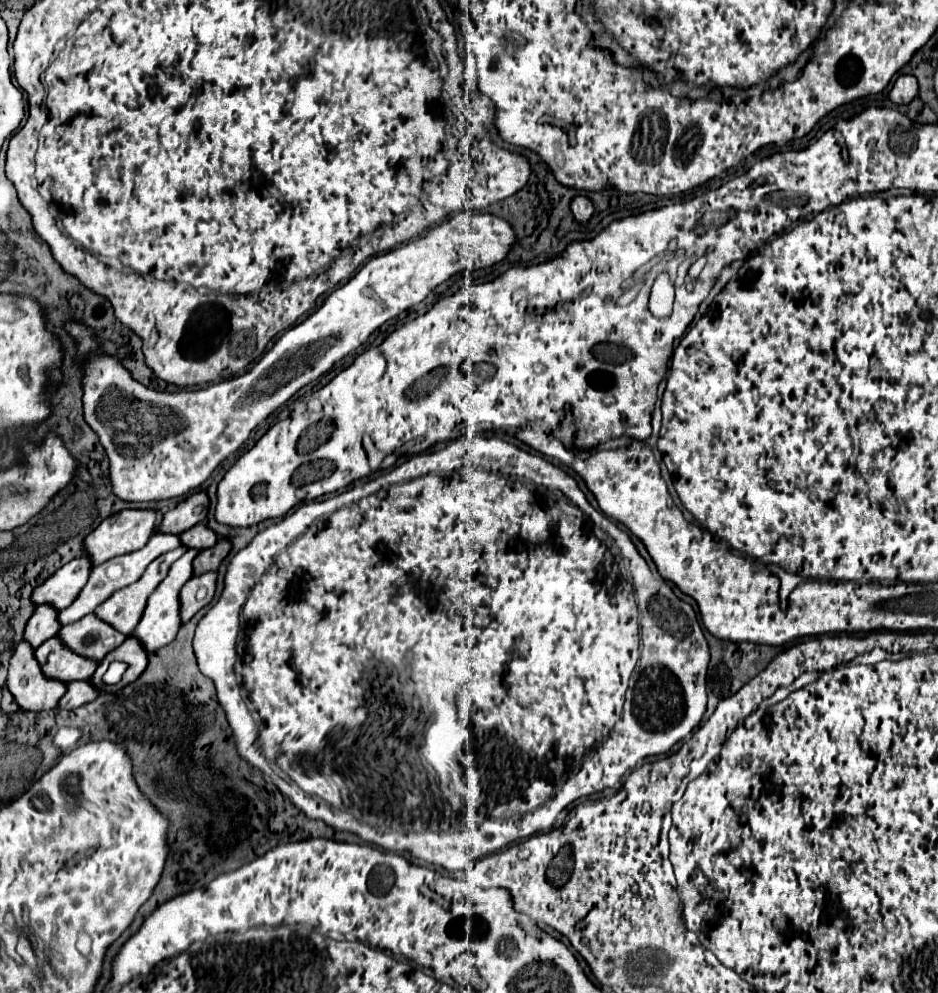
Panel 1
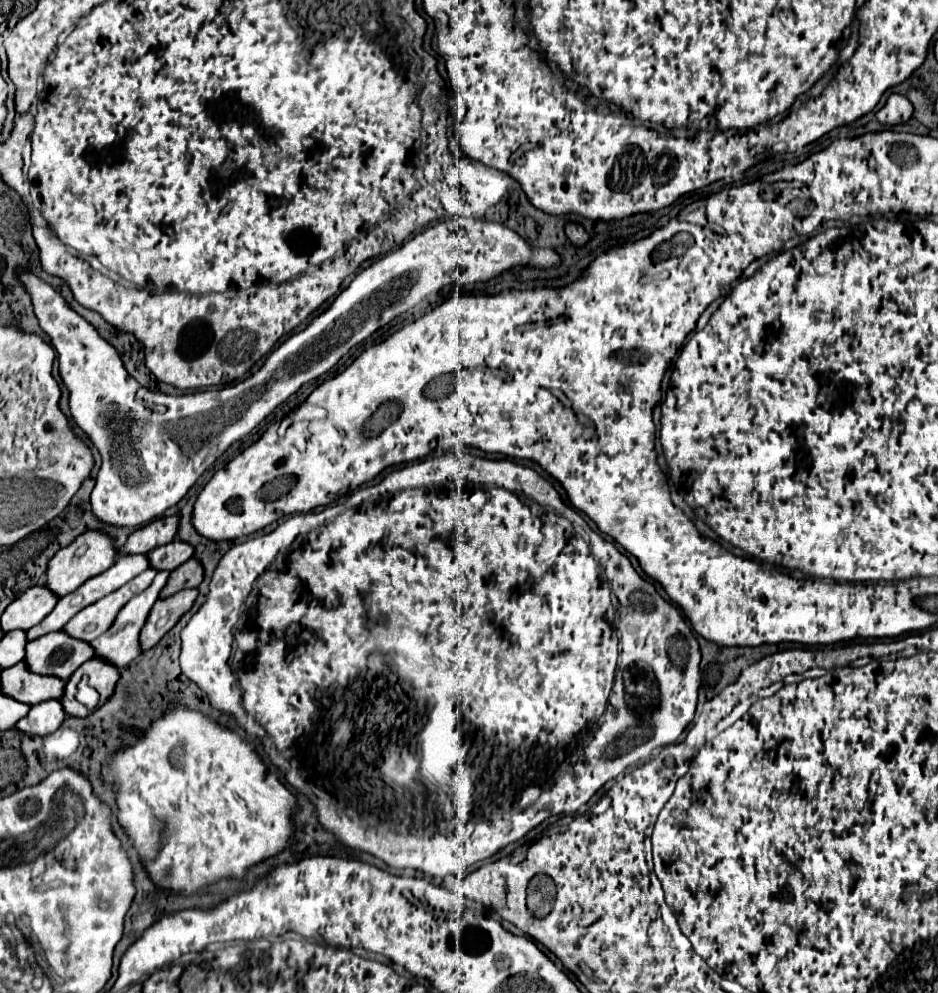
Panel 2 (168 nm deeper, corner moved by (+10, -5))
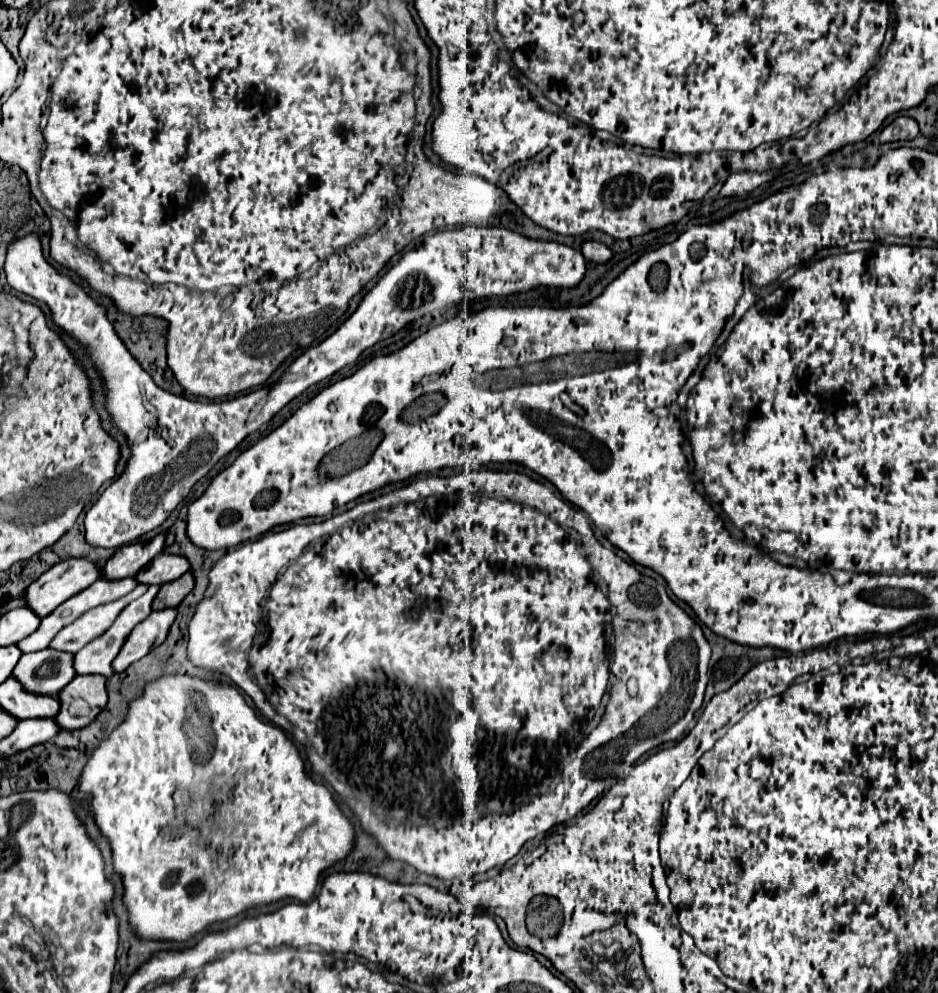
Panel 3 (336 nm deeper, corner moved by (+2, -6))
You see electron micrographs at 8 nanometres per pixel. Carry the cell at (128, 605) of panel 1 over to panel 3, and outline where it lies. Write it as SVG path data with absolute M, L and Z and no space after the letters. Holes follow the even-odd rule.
M140 583L134 591L130 591L128 595L116 599L114 603L106 603L100 607L94 607L90 611L86 611L82 617L78 617L74 623L70 623L68 627L64 627L50 643L52 649L60 649L60 651L70 651L76 653L80 651L84 645L88 645L92 639L104 635L104 631L108 631L112 627L112 623L116 621L116 617L120 615L120 611L132 603L134 599L138 599L144 591L148 589L148 585Z

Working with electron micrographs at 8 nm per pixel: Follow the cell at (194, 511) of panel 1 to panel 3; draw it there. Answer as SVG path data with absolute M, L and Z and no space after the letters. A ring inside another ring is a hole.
M158 533L150 541L138 541L132 545L120 547L102 567L104 577L108 579L124 579L136 575L144 565L148 565L156 555L164 551L166 533Z

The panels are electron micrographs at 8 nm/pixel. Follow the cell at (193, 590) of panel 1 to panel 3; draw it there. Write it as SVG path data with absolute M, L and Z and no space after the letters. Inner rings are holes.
M174 607L152 611L146 621L136 625L136 629L132 631L132 637L128 637L128 641L124 643L120 657L116 657L116 661L112 663L114 671L116 673L124 671L130 663L142 659L146 653L150 653L152 649L162 645L166 641L168 631L170 631L174 621L176 621L176 609Z

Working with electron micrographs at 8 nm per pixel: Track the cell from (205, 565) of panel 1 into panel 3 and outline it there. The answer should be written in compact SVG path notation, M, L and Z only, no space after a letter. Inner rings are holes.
M188 571L180 579L164 583L160 587L160 593L156 595L152 609L158 611L158 609L166 609L166 607L178 607L192 589L194 589L194 575L192 575L192 571Z

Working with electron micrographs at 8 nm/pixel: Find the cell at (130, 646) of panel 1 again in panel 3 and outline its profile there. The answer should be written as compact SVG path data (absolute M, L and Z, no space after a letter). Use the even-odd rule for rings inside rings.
M78 675L74 677L58 695L60 699L60 713L56 715L56 721L60 721L62 729L82 729L94 721L94 717L104 709L106 705L106 677L100 675Z

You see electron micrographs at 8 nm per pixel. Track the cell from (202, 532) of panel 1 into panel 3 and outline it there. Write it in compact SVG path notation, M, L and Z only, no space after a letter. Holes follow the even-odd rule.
M160 553L136 575L136 579L146 585L164 585L182 577L188 569L190 569L190 563L184 561L184 557Z

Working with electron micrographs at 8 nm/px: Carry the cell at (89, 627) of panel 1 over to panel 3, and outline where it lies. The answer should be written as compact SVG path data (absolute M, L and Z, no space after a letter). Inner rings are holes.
M48 647L22 655L12 675L24 685L24 689L30 689L30 693L56 697L56 693L60 693L76 677L72 661L74 653Z

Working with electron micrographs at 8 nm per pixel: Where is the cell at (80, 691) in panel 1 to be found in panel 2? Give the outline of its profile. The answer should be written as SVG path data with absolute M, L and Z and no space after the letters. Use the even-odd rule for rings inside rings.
M46 700L44 704L36 704L30 708L28 716L24 716L14 728L18 728L24 734L34 736L46 736L60 728L66 714L58 700Z

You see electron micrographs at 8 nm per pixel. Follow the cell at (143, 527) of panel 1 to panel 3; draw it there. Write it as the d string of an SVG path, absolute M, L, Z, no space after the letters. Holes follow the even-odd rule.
M86 557L64 559L50 567L28 587L26 605L40 613L40 617L46 617L60 603L90 587L100 577L102 569L96 563L90 563Z

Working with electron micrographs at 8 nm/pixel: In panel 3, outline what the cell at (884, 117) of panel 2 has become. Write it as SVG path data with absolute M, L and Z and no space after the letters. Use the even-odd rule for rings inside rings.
M896 117L894 123L886 125L880 131L880 143L892 143L892 141L906 141L914 139L918 135L918 123L912 117Z

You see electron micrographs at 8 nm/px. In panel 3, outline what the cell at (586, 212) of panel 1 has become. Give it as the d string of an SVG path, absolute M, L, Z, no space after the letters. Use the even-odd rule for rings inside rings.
M584 241L582 253L588 261L594 261L594 263L606 263L612 257L612 251L600 241Z

